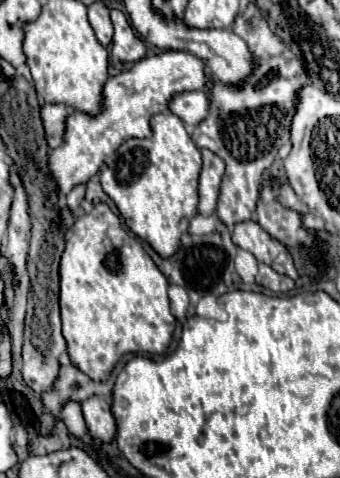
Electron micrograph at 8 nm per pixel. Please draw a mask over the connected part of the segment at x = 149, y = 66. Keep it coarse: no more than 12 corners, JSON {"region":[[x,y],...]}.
{"region":[[190,52],[146,56],[108,78],[98,116],[70,112],[50,150],[60,194],[86,184],[186,90],[204,90]]}

